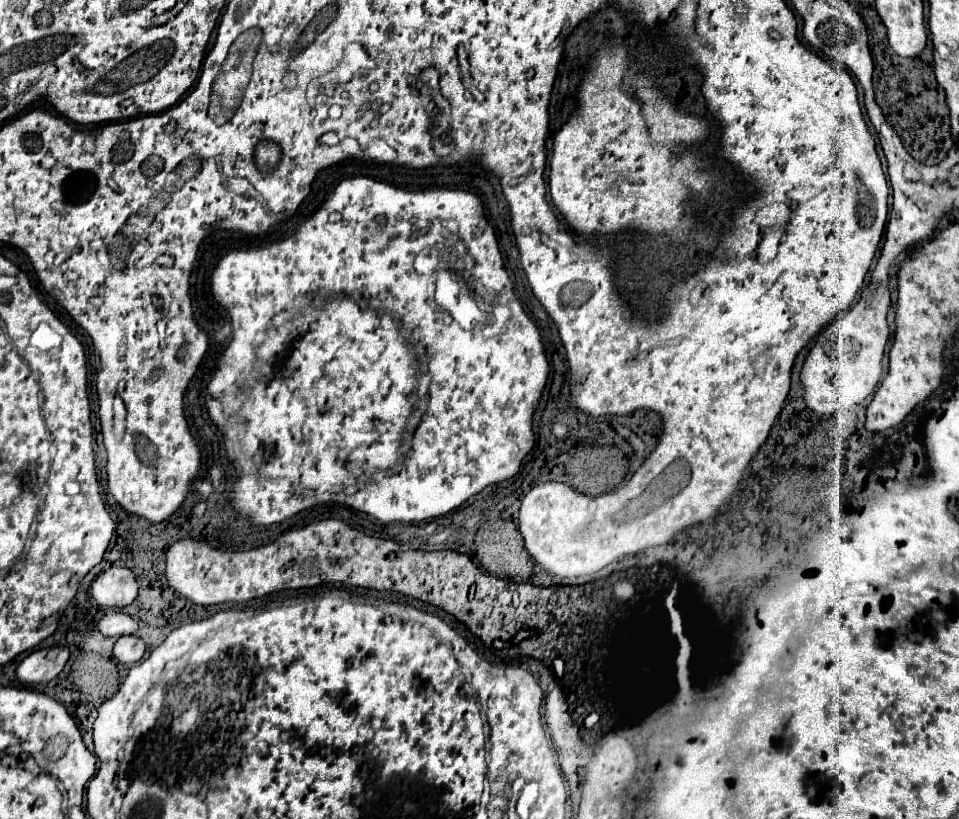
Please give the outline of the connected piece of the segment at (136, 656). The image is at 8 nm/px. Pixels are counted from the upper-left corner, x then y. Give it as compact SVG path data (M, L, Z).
M122 635L114 645L114 657L126 665L138 663L144 657L144 651L146 651L146 645L136 635Z

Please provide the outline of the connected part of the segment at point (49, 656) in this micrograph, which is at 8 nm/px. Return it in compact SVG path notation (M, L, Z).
M62 645L34 651L18 665L16 675L24 683L48 683L64 669L68 657L70 649Z

